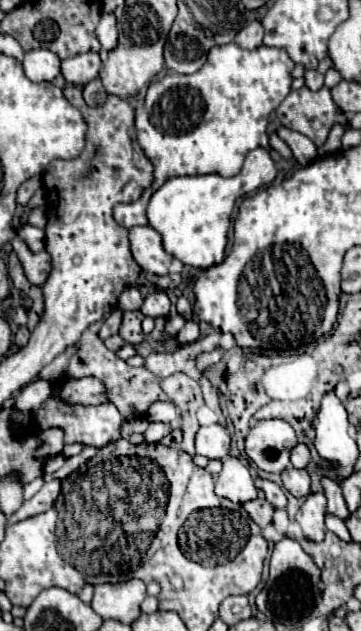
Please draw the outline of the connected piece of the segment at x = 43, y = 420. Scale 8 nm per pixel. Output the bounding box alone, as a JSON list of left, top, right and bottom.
[35,395,123,447]

